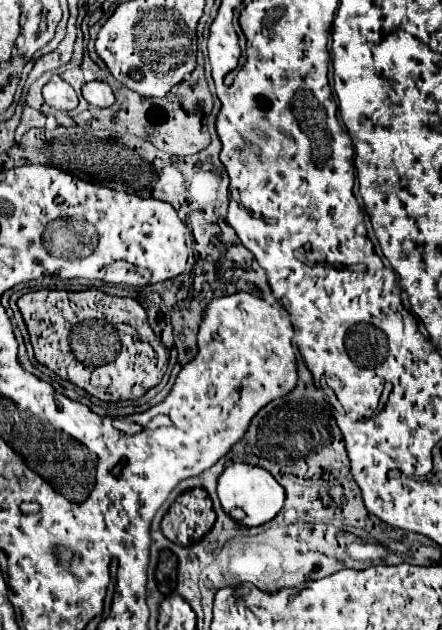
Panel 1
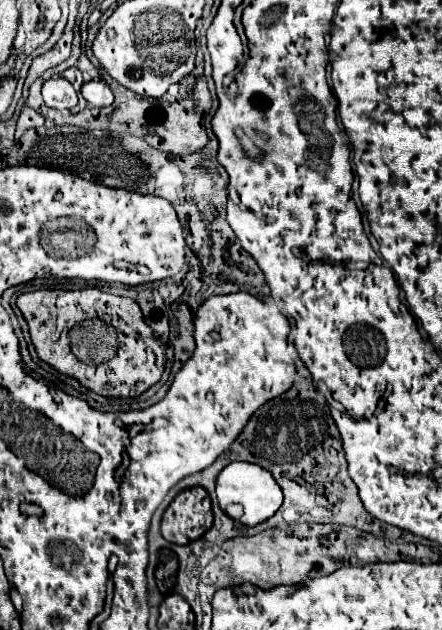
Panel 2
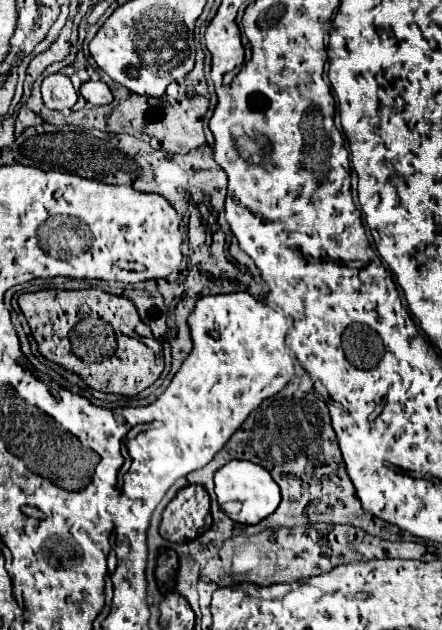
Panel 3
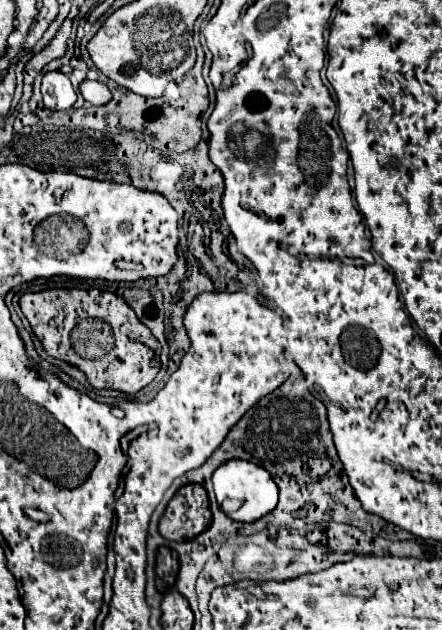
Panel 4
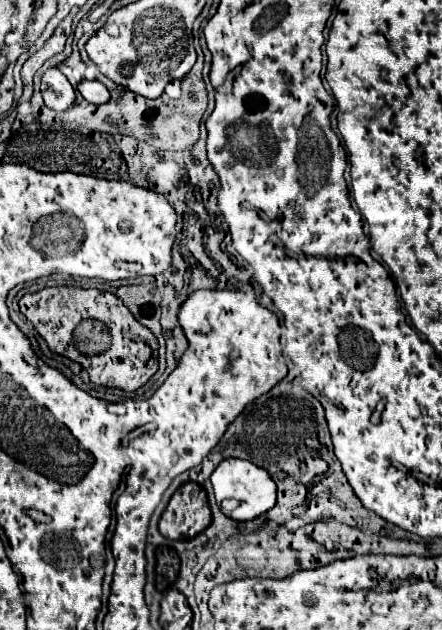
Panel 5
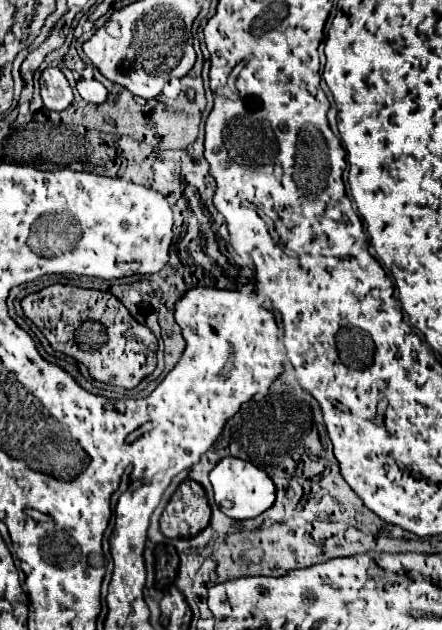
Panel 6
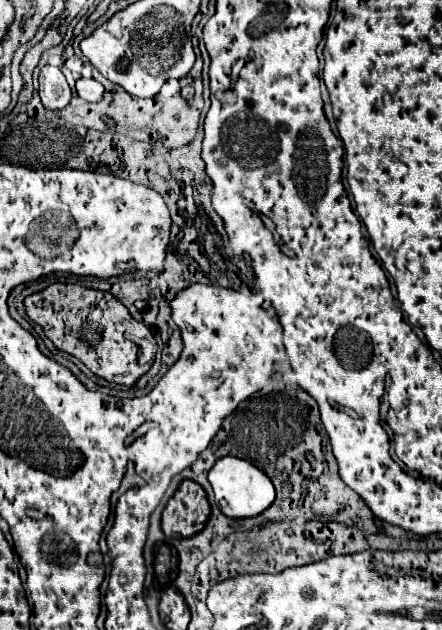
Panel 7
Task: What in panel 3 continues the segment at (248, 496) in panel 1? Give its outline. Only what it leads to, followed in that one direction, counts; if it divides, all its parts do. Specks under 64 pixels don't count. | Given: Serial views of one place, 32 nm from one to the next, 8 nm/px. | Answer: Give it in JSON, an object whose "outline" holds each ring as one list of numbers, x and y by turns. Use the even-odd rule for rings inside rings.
{"outline":[[232,460,216,470,214,476,214,492,218,496,218,504,222,506,228,500,240,500,242,510,236,514,236,522,240,524,256,524,270,516,280,504,280,488,272,480,272,476,258,464,246,460]]}

